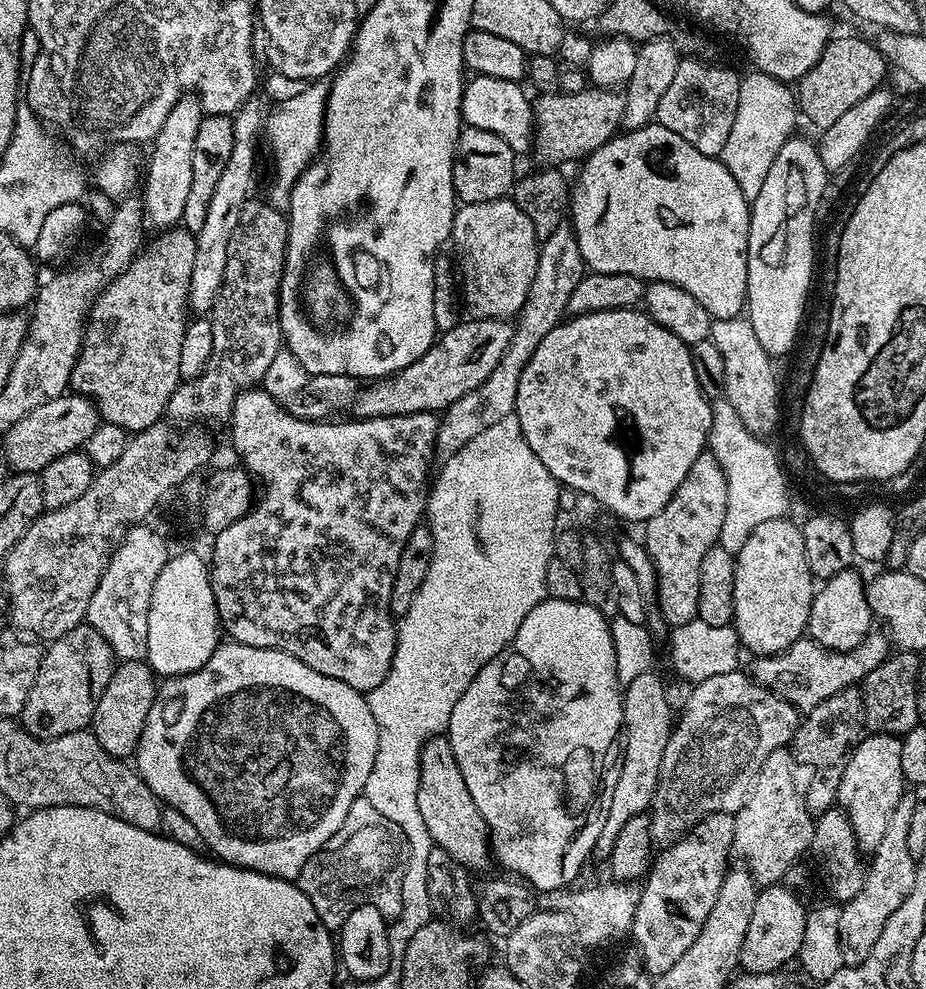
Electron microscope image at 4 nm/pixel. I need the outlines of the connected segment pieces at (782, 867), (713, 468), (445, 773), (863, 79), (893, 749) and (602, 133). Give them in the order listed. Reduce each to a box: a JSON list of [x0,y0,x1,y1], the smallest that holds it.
[[732,748,814,886],[642,451,726,628],[418,735,490,870],[798,36,886,129],[836,732,905,853],[534,86,624,166]]

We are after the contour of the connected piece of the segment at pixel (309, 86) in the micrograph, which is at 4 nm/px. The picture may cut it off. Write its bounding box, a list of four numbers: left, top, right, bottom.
[266,79,329,194]

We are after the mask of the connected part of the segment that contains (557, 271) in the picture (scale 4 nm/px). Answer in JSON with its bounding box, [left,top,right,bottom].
[436,226,586,458]

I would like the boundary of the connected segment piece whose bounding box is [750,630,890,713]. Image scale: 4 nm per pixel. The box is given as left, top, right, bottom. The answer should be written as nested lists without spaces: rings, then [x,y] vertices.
[[[873,630],[854,650],[835,652],[824,648],[810,638],[801,638],[793,642],[784,652],[773,656],[756,656],[753,659],[750,675],[762,686],[790,702],[801,713],[809,712],[818,702],[826,702],[830,694],[859,685],[890,654],[890,640],[883,631]]]

